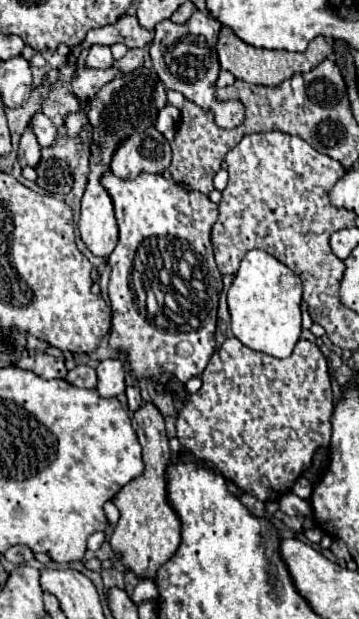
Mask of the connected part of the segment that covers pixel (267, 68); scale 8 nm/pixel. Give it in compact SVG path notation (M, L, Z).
M222 28L220 32L220 40L218 40L218 58L220 58L220 66L228 72L232 72L238 80L244 82L252 82L252 84L262 84L262 86L278 86L280 82L284 82L286 78L290 78L294 72L308 72L314 66L318 66L330 52L330 46L326 44L324 36L316 36L306 52L296 54L296 52L288 52L288 50L266 50L266 48L254 48L246 42L242 42L230 28Z

